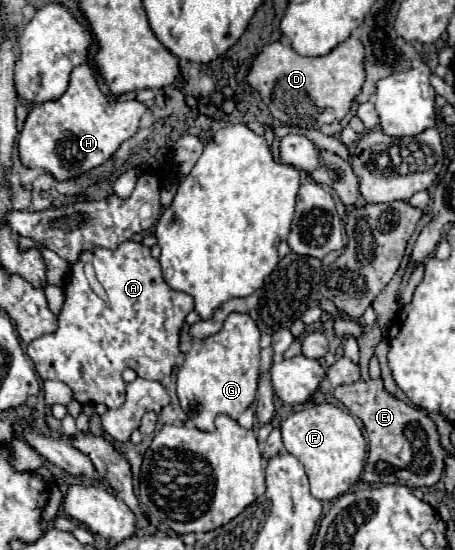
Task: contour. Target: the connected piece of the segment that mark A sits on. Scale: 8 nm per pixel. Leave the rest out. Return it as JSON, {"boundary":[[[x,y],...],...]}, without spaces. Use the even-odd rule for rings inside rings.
{"boundary":[[[126,241],[116,249],[102,249],[94,247],[90,251],[84,251],[76,263],[68,263],[70,279],[64,287],[66,299],[62,305],[62,311],[58,315],[58,329],[50,335],[42,335],[40,339],[34,339],[26,353],[34,361],[36,373],[42,379],[56,379],[66,383],[74,391],[74,399],[78,403],[104,403],[106,407],[122,407],[126,399],[126,383],[122,381],[124,369],[134,369],[138,377],[162,381],[166,375],[172,373],[172,369],[178,365],[182,351],[180,351],[180,331],[186,323],[186,315],[194,311],[194,299],[188,293],[174,291],[168,287],[168,283],[162,277],[160,261],[152,257],[150,247],[134,241]],[[84,261],[94,265],[94,273],[98,283],[104,289],[104,297],[96,295],[90,287],[86,275],[84,275]]]}

